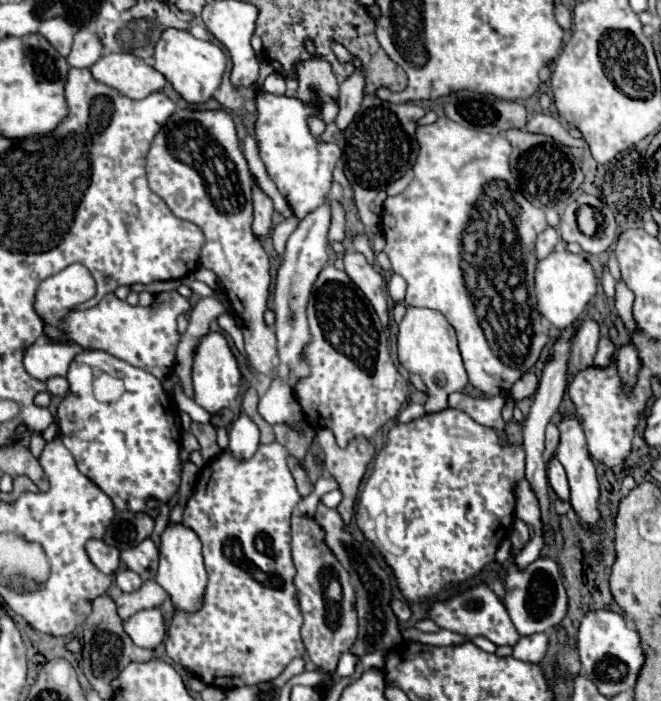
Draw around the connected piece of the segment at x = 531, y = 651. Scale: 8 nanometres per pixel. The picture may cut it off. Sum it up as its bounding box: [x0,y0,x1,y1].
[514,634,548,664]

